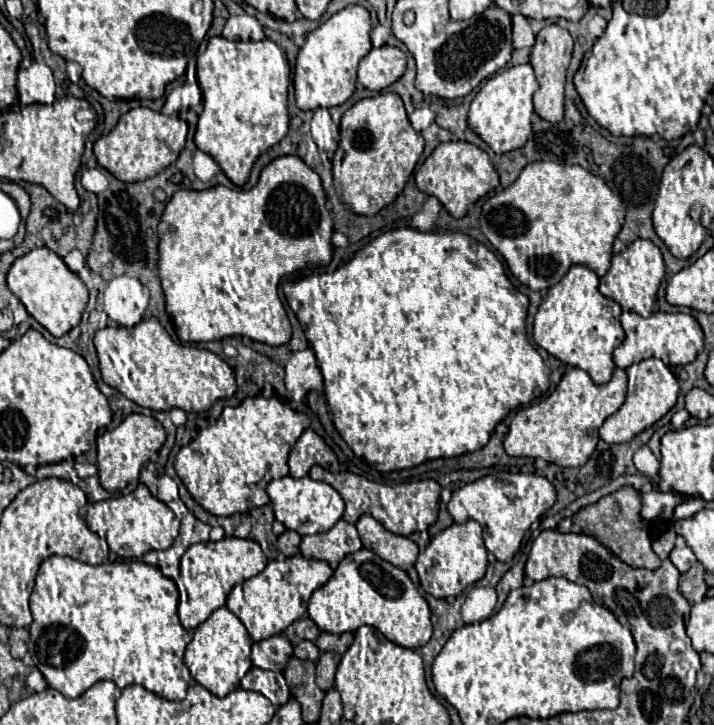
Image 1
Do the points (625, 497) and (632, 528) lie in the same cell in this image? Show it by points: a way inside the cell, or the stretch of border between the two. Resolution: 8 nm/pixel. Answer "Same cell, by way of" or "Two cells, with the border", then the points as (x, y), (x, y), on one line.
Same cell, by way of (628, 513)

